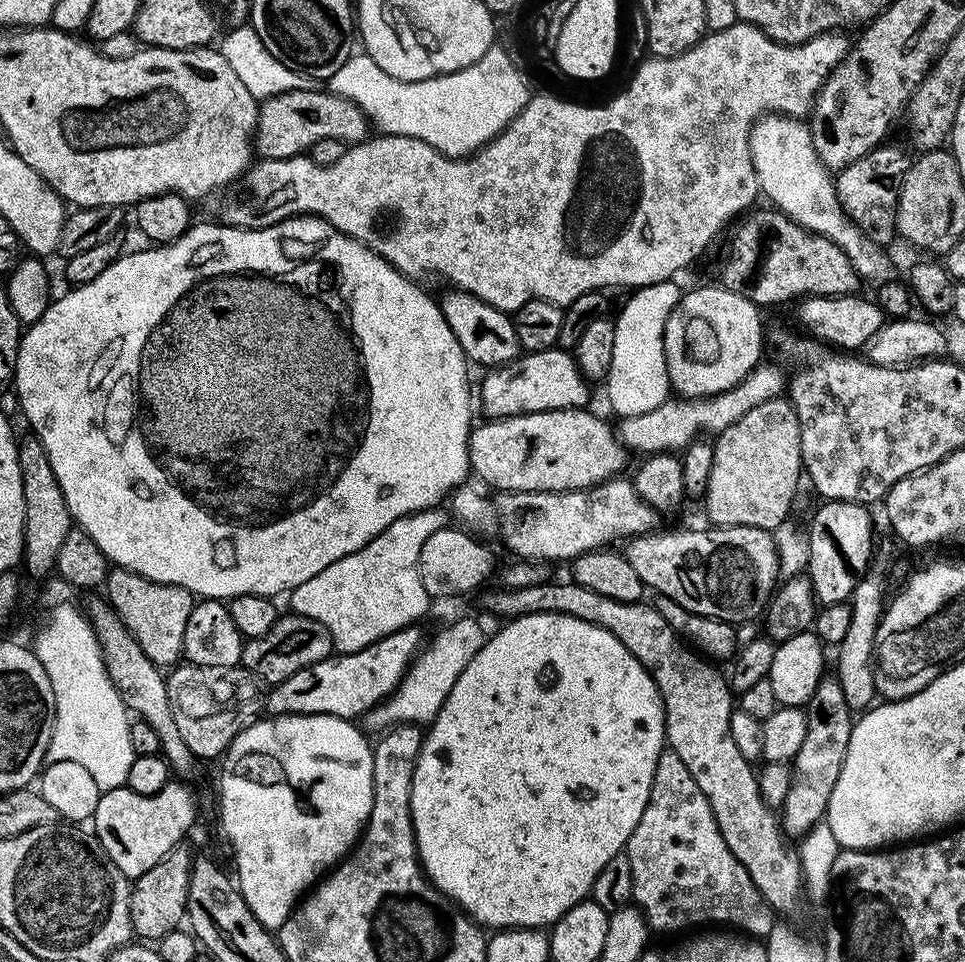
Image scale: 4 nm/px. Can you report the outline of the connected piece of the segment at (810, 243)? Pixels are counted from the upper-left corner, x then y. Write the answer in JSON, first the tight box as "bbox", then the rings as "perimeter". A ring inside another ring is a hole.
{"bbox":[719,210,861,306],"perimeter":[[[779,210],[756,211],[749,211],[731,229],[732,241],[720,268],[719,283],[723,287],[742,294],[758,306],[784,304],[787,300],[809,296],[846,296],[861,291],[861,276],[830,238],[806,231]]]}

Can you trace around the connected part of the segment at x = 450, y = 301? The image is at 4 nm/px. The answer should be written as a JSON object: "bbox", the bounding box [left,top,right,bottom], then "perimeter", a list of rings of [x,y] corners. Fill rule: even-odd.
{"bbox":[438,290,521,370],"perimeter":[[[448,290],[444,297],[439,297],[438,303],[446,318],[446,326],[454,330],[454,338],[458,338],[458,346],[462,346],[465,357],[473,365],[481,364],[481,369],[484,370],[501,368],[521,355],[518,334],[514,330],[512,316],[509,313],[482,302],[482,298],[471,296],[469,292],[459,290]]]}

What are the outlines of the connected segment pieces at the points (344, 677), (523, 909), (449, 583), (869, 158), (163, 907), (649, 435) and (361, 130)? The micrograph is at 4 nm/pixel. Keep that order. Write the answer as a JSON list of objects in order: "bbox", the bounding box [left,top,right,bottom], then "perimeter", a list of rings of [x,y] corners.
[{"bbox":[266,626,425,720],"perimeter":[[[413,626],[398,630],[357,652],[330,655],[275,685],[269,696],[267,693],[266,708],[272,716],[341,716],[343,720],[363,717],[392,695],[425,640],[420,626]]]},{"bbox":[410,612,666,930],"perimeter":[[[549,612],[517,616],[505,624],[508,625],[501,632],[493,636],[491,633],[485,639],[482,650],[478,650],[466,670],[458,674],[458,682],[454,682],[454,690],[450,690],[446,702],[442,702],[442,710],[438,710],[431,724],[427,725],[410,786],[412,825],[420,865],[428,879],[443,896],[459,904],[477,924],[488,930],[547,929],[561,920],[575,904],[589,899],[598,870],[602,870],[610,858],[625,851],[634,826],[638,826],[638,818],[642,818],[642,810],[646,810],[654,782],[654,766],[658,766],[658,758],[666,748],[664,707],[642,662],[638,662],[638,658],[634,658],[634,654],[630,654],[614,634],[610,634],[610,630],[582,622],[582,618]]]},{"bbox":[419,526,497,599],"perimeter":[[[445,526],[435,534],[426,538],[419,555],[419,577],[431,599],[454,598],[462,596],[484,583],[497,564],[493,554],[476,539],[469,531],[461,527]]]},{"bbox":[835,142,910,246],"perimeter":[[[885,142],[835,173],[838,202],[843,206],[844,213],[877,246],[888,246],[892,239],[897,239],[896,203],[909,163],[910,156],[898,145]]]},{"bbox":[130,846,193,942],"perimeter":[[[177,846],[166,858],[162,858],[162,862],[158,862],[158,866],[150,866],[146,874],[135,877],[130,898],[130,918],[133,933],[141,941],[158,942],[185,923],[193,859],[193,853],[188,853],[184,846]]]},{"bbox":[614,362,786,454],"perimeter":[[[761,362],[738,382],[730,390],[713,396],[703,396],[700,400],[687,398],[669,398],[662,401],[660,406],[654,407],[644,414],[637,416],[619,417],[614,431],[620,437],[621,444],[628,449],[629,453],[655,454],[658,452],[679,453],[681,450],[701,439],[705,434],[715,438],[726,430],[726,426],[734,426],[738,418],[742,418],[754,406],[766,402],[775,396],[784,396],[786,392],[786,372],[776,364]]]},{"bbox":[254,89,370,160],"perimeter":[[[292,89],[265,99],[256,113],[254,152],[265,160],[302,156],[314,142],[322,138],[338,138],[345,145],[360,144],[369,139],[370,121],[357,104],[331,90],[311,92],[310,89]]]}]

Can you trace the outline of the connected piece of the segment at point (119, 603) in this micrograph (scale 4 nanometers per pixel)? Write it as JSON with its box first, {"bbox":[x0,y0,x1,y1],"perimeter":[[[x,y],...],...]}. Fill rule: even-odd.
{"bbox":[107,567,194,670],"perimeter":[[[117,567],[109,571],[107,588],[108,603],[112,605],[118,618],[122,618],[130,634],[138,638],[138,646],[142,646],[146,658],[150,658],[150,662],[154,662],[161,670],[171,669],[184,655],[186,622],[190,622],[194,603],[192,593],[182,586],[154,582],[142,574]]]}

